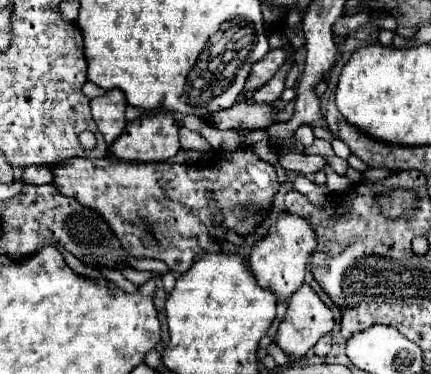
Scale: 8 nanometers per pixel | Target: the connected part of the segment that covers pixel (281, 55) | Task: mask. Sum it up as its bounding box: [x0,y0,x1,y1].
[241,49,287,95]

